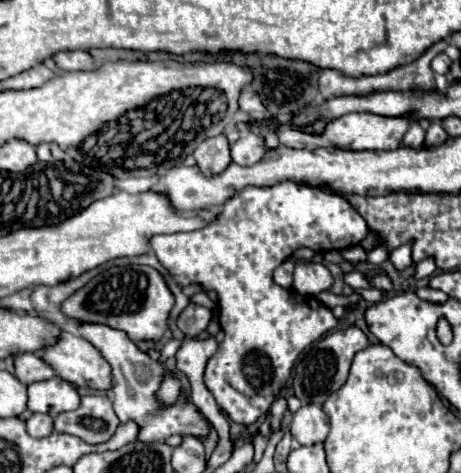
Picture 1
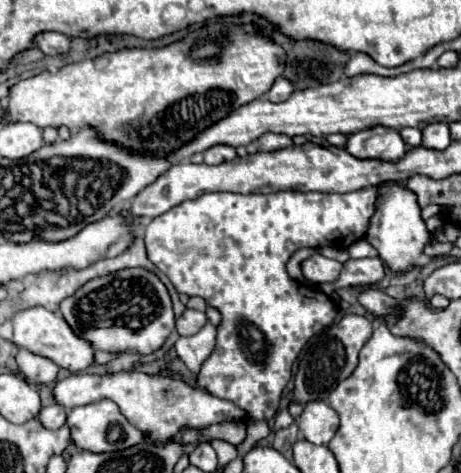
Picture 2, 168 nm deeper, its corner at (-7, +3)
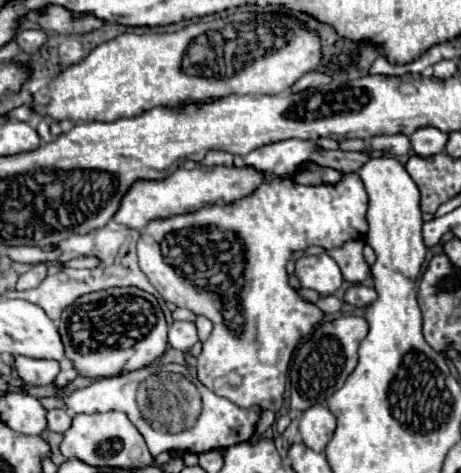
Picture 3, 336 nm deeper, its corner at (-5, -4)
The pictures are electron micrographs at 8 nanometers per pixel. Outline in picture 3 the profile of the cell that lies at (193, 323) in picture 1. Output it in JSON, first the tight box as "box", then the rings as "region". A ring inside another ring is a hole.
{"box":[169,321,199,353],"region":[[[175,321],[175,323],[169,327],[169,345],[171,345],[173,349],[179,349],[179,351],[187,353],[197,341],[199,341],[199,337],[197,337],[197,327],[195,327],[195,323]]]}

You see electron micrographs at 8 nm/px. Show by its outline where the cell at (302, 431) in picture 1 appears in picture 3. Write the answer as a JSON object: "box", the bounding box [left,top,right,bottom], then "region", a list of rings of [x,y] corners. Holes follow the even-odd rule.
{"box":[299,405,335,453],"region":[[[325,405],[309,407],[309,411],[301,415],[299,435],[309,449],[321,453],[331,441],[333,433],[335,433],[335,415]]]}

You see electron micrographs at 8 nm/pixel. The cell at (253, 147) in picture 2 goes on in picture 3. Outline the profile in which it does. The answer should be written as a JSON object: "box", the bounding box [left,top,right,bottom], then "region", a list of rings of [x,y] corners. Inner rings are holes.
{"box":[137,141,371,413],"region":[[[277,141],[245,155],[245,165],[255,165],[263,173],[263,183],[251,195],[227,205],[211,205],[195,213],[155,219],[143,229],[137,253],[139,267],[147,275],[151,285],[165,301],[177,307],[185,307],[195,315],[205,315],[213,323],[213,335],[203,343],[203,351],[197,357],[197,377],[215,395],[225,397],[243,409],[249,409],[253,405],[271,409],[275,413],[281,409],[287,367],[293,349],[297,347],[299,339],[307,335],[323,317],[323,313],[313,303],[305,303],[287,283],[285,265],[289,261],[289,255],[297,249],[307,249],[311,245],[333,249],[341,247],[345,241],[359,237],[363,239],[367,235],[367,191],[361,183],[359,169],[369,159],[371,155],[365,151],[327,151],[321,149],[315,141]],[[305,163],[337,169],[341,173],[341,181],[337,181],[335,185],[323,183],[317,187],[297,185],[291,177],[297,173],[295,169],[305,167]],[[207,227],[223,231],[227,245],[213,245],[209,243],[209,237],[195,235],[195,229]]]}

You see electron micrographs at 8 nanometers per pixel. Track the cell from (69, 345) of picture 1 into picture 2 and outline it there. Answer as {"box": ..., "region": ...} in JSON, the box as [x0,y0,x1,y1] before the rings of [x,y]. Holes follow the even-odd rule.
{"box":[13,306,95,372],"region":[[[41,306],[19,310],[13,316],[13,342],[19,348],[27,348],[33,354],[49,358],[59,368],[65,368],[69,372],[83,372],[95,362],[95,350],[91,348],[91,344],[87,344],[87,340],[83,340],[81,336],[75,336],[63,316],[59,316],[59,312],[51,312]]]}

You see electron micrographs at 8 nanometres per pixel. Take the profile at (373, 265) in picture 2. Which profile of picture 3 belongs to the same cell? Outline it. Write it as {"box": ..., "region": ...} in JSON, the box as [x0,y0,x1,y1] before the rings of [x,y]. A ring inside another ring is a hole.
{"box":[327,239,369,283],"region":[[[357,239],[357,241],[347,241],[345,245],[327,251],[339,265],[343,279],[349,283],[361,283],[369,275],[369,265],[363,259],[363,245],[365,243]]]}

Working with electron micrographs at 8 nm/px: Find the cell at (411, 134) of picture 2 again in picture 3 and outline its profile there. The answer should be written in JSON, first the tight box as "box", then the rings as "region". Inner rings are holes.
{"box":[371,135,411,155],"region":[[[377,135],[371,139],[371,147],[375,151],[385,151],[391,155],[407,155],[411,149],[407,135]]]}

